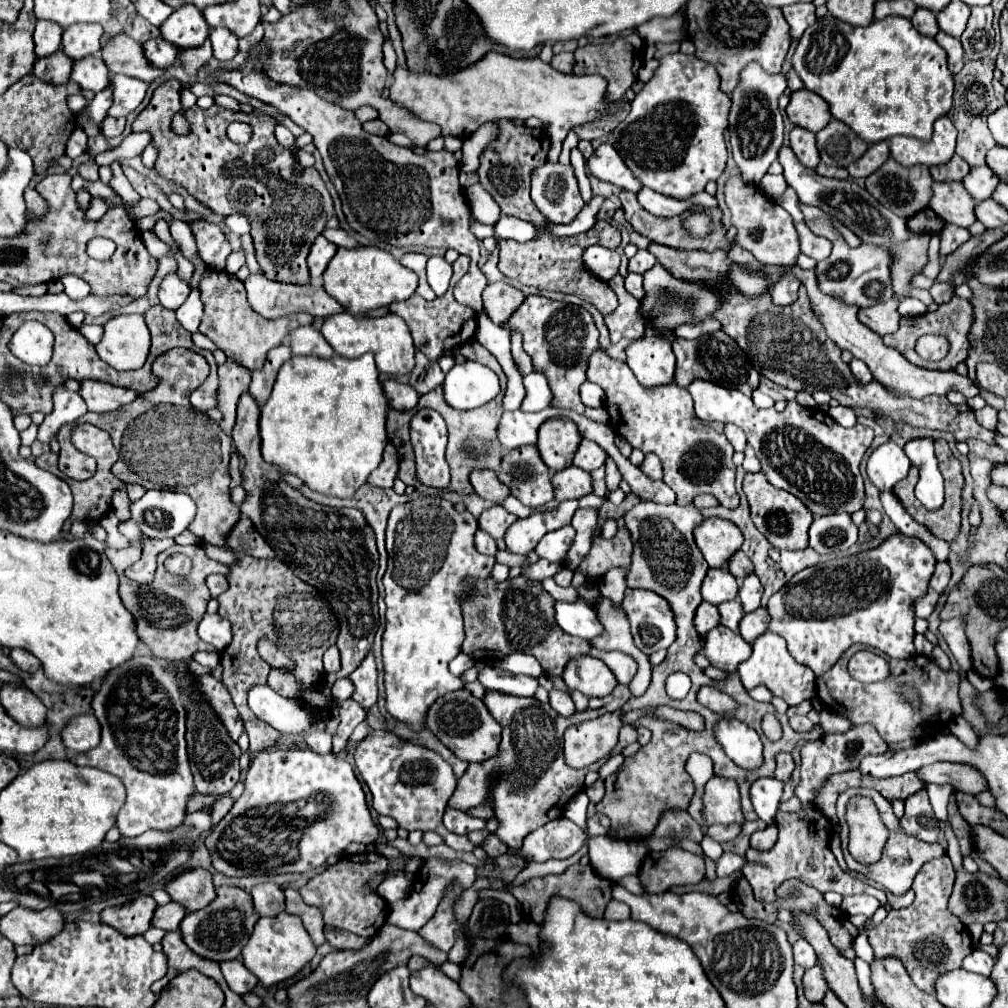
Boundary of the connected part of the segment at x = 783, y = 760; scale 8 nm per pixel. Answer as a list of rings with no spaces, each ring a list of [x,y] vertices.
[[[780,753],[780,755],[776,757],[776,763],[778,763],[778,767],[776,767],[774,777],[780,779],[780,781],[788,781],[790,775],[792,775],[792,771],[794,771],[794,767],[796,767],[792,755],[790,755],[790,753]]]

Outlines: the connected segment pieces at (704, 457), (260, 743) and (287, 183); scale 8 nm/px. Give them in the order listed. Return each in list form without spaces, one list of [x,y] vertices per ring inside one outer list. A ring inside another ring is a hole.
[[[596,351],[590,357],[588,381],[600,385],[606,393],[606,409],[610,415],[610,427],[642,453],[654,453],[662,461],[664,483],[674,489],[678,505],[690,505],[696,495],[710,493],[722,507],[736,509],[740,497],[734,487],[736,465],[732,463],[734,449],[724,435],[722,423],[700,421],[692,409],[692,397],[684,387],[662,385],[646,389],[636,381],[632,369],[608,357],[604,351]]]
[[[242,555],[226,579],[230,587],[218,597],[218,615],[230,621],[234,637],[220,653],[220,665],[224,667],[222,683],[230,691],[244,721],[244,729],[250,737],[250,751],[264,751],[274,747],[282,735],[248,709],[248,689],[252,689],[252,685],[264,685],[268,681],[268,673],[272,671],[272,667],[260,657],[256,643],[260,637],[268,637],[268,641],[276,643],[278,649],[294,661],[294,667],[286,671],[302,683],[304,691],[310,691],[324,683],[326,673],[322,667],[322,655],[336,643],[338,621],[328,603],[318,597],[316,589],[300,581],[280,559],[256,559]]]
[[[168,79],[164,81],[152,95],[148,107],[136,117],[132,123],[132,131],[148,131],[152,135],[152,145],[158,149],[158,159],[154,163],[154,169],[160,177],[174,181],[176,185],[182,185],[192,197],[196,197],[200,203],[210,207],[218,215],[234,215],[242,213],[250,219],[250,235],[256,249],[256,259],[260,263],[260,269],[266,277],[272,277],[272,281],[292,281],[292,285],[308,285],[310,273],[306,265],[306,257],[310,253],[312,241],[326,229],[338,229],[338,217],[332,207],[332,197],[322,181],[320,175],[314,175],[314,167],[308,167],[302,175],[296,175],[294,171],[294,153],[286,147],[282,147],[274,137],[276,121],[260,111],[248,115],[248,113],[236,113],[222,109],[218,105],[212,105],[210,109],[200,109],[198,105],[184,111],[186,119],[190,121],[190,135],[180,137],[170,131],[170,121],[174,117],[174,111],[182,109],[180,103],[180,81]],[[232,121],[244,121],[250,123],[254,133],[252,139],[246,145],[236,145],[226,137],[226,127]]]

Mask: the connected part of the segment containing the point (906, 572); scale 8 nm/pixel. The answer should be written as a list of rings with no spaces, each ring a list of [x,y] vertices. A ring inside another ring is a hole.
[[[894,533],[876,549],[832,559],[796,573],[792,581],[788,581],[788,585],[784,585],[768,601],[772,617],[770,629],[786,639],[790,655],[798,663],[810,667],[816,677],[822,677],[854,643],[876,647],[894,659],[914,657],[914,601],[928,593],[934,567],[936,557],[926,543],[922,543],[918,537]]]

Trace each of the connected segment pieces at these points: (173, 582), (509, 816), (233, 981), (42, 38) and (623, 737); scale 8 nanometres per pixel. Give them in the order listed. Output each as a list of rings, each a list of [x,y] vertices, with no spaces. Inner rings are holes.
[[[130,545],[126,549],[106,549],[104,551],[106,557],[112,561],[118,577],[120,577],[120,599],[124,603],[124,607],[134,615],[136,619],[136,629],[138,629],[138,637],[140,641],[150,649],[152,657],[164,659],[164,661],[188,661],[196,651],[216,651],[212,645],[204,643],[198,637],[198,623],[202,621],[204,613],[206,613],[206,605],[210,599],[210,591],[206,587],[206,577],[210,573],[220,573],[220,575],[228,575],[228,567],[220,565],[212,559],[206,557],[204,549],[200,545],[172,545],[170,549],[162,551],[158,555],[158,569],[154,575],[154,581],[150,585],[142,585],[136,583],[132,579],[128,579],[124,575],[124,571],[134,565],[138,561],[138,545]],[[170,553],[186,553],[192,559],[192,575],[190,579],[182,581],[176,575],[170,575],[164,569],[164,559]]]
[[[616,685],[616,689],[610,695],[610,701],[600,707],[600,709],[586,709],[586,711],[576,711],[572,717],[560,717],[560,713],[556,713],[548,703],[540,703],[534,697],[514,697],[514,695],[506,695],[506,693],[498,693],[498,691],[486,691],[484,695],[484,703],[488,707],[488,711],[492,713],[492,717],[500,723],[502,727],[502,743],[500,743],[500,751],[496,755],[496,759],[486,759],[482,763],[470,763],[466,773],[458,779],[458,787],[452,795],[452,799],[448,801],[448,807],[452,809],[460,809],[460,811],[468,811],[472,807],[484,805],[488,803],[494,811],[494,817],[498,819],[498,829],[496,835],[502,843],[506,843],[510,849],[520,849],[524,837],[528,833],[532,833],[534,829],[538,829],[540,825],[548,823],[550,819],[556,819],[562,815],[562,809],[566,807],[566,803],[584,787],[584,777],[588,771],[598,771],[602,767],[604,761],[596,761],[590,767],[584,769],[574,769],[570,765],[566,765],[564,761],[564,731],[578,723],[578,721],[586,721],[586,719],[594,719],[596,715],[604,715],[606,711],[616,711],[620,709],[628,699],[632,697],[628,685]]]
[[[224,961],[220,967],[224,973],[224,979],[228,981],[228,985],[234,993],[238,993],[238,995],[252,993],[258,979],[244,967],[242,961]]]
[[[38,21],[34,31],[34,45],[36,45],[36,57],[52,55],[60,49],[60,37],[62,37],[60,25],[52,25],[52,21]]]
[[[624,725],[619,733],[619,739],[617,745],[611,752],[611,756],[620,754],[620,751],[626,747],[626,745],[630,745],[630,743],[634,743],[637,741],[638,733],[636,729],[631,725]]]

